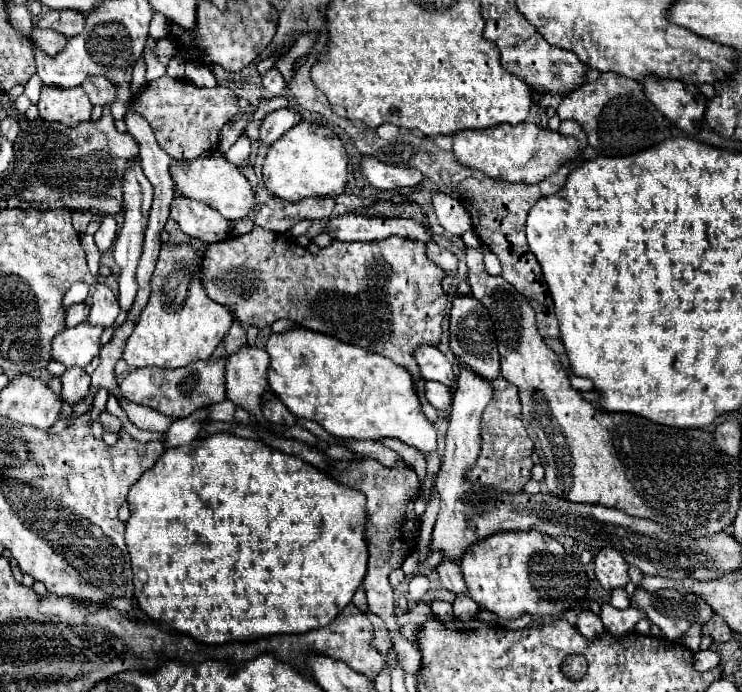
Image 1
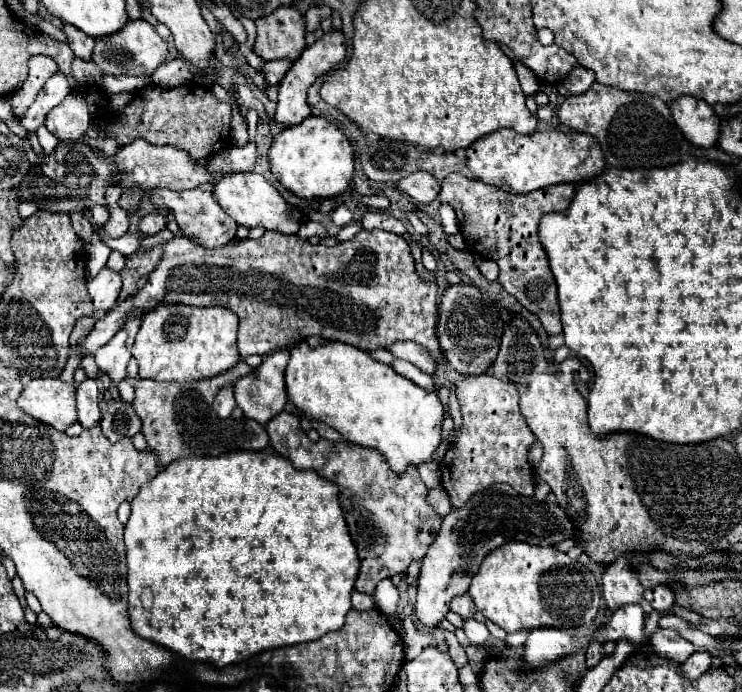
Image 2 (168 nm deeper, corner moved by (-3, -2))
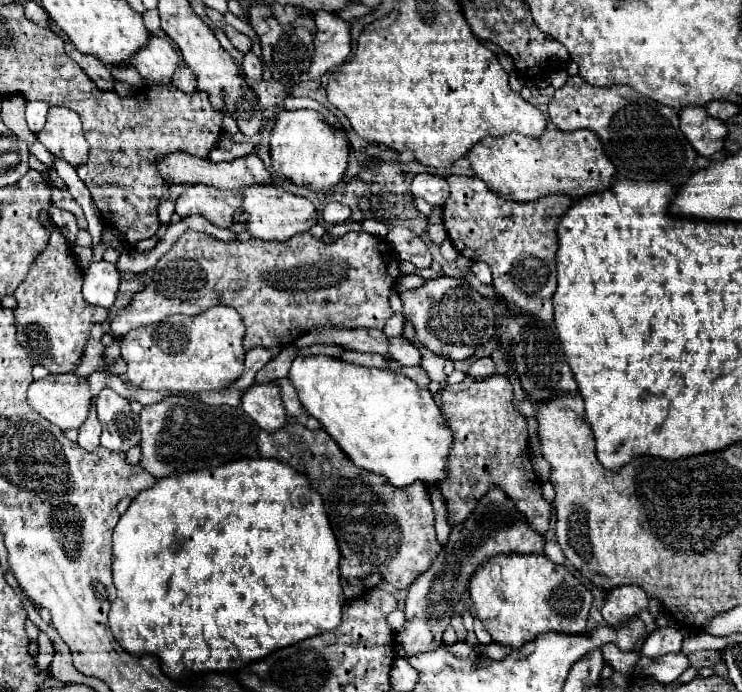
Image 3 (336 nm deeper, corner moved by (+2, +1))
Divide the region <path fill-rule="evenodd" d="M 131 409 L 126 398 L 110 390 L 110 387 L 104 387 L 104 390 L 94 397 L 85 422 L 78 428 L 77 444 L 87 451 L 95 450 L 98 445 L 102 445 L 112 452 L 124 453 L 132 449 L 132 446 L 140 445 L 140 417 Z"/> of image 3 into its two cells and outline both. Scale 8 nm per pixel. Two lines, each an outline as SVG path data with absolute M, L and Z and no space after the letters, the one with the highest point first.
M104 387L93 403L102 426L100 445L112 452L124 453L140 445L140 417L131 410L126 398Z
M94 403L91 404L85 422L82 422L81 426L78 428L78 432L79 435L76 442L81 448L84 448L84 450L92 451L100 445L102 426Z

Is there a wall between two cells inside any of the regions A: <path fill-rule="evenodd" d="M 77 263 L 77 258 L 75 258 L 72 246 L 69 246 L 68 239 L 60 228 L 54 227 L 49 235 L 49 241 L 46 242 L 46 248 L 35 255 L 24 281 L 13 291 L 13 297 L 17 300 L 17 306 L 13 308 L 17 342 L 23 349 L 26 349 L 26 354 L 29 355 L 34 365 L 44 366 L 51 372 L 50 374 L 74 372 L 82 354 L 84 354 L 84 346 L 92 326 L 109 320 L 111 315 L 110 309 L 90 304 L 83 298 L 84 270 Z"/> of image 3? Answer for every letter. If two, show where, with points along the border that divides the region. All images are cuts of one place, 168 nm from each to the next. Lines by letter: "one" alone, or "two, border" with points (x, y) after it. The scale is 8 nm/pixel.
A: one

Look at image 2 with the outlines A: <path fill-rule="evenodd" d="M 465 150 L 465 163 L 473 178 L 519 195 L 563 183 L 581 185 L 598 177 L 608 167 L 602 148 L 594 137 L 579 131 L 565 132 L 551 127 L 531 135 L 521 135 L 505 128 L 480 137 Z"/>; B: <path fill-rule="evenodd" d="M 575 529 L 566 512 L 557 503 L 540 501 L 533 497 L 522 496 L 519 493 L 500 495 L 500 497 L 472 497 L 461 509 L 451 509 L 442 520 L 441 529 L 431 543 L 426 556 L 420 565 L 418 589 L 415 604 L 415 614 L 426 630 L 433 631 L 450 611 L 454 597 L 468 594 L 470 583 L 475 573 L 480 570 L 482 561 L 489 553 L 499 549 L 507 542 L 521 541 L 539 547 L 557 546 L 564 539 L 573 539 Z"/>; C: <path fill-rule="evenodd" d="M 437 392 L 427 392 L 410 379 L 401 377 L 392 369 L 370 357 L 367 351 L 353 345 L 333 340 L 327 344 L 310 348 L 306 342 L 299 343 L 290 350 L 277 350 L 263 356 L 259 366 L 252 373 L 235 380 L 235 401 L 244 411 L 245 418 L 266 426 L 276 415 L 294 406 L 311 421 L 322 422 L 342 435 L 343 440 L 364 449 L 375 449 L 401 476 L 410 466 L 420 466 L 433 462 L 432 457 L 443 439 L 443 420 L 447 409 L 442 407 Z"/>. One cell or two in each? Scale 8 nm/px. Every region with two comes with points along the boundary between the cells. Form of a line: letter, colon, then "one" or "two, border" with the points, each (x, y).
A: one
B: one
C: two, border (289, 350), (284, 371), (285, 390), (289, 405)

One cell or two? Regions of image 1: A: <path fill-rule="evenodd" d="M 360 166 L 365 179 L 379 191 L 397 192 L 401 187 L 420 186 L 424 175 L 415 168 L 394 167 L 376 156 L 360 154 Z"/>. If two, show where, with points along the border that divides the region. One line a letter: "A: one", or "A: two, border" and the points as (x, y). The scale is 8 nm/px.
A: one

